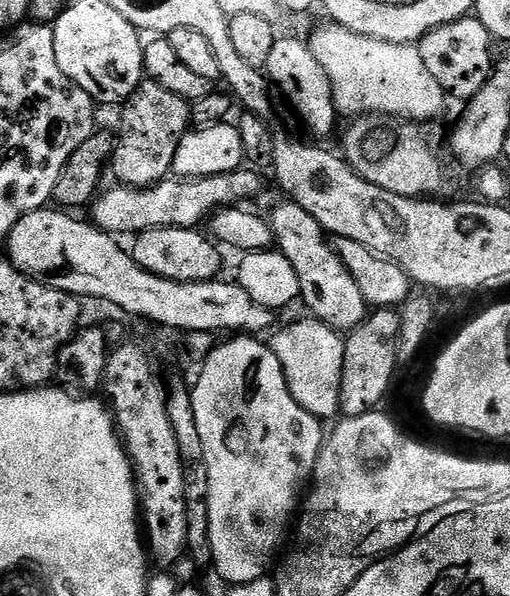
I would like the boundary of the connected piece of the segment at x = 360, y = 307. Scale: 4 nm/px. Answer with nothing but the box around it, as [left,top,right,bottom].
[267,201,367,332]

